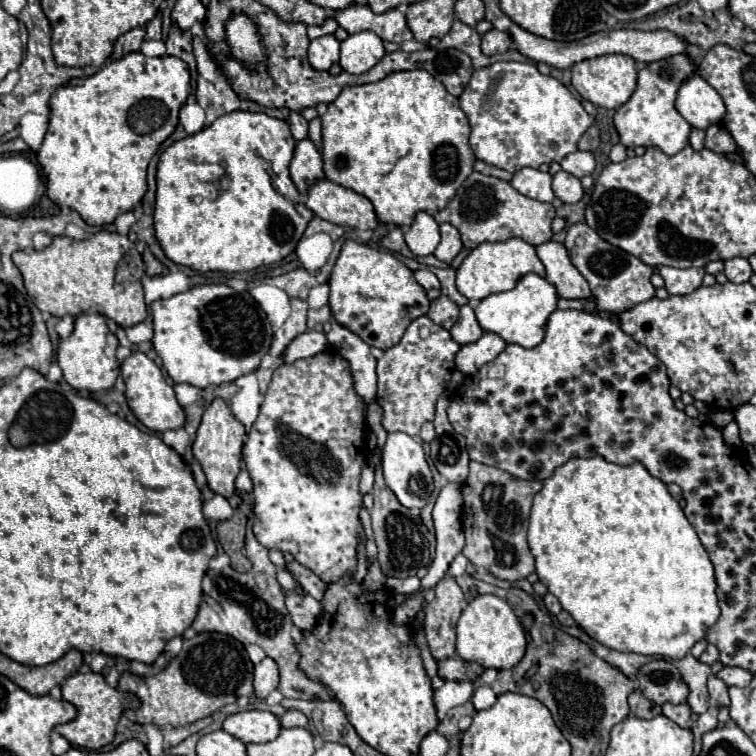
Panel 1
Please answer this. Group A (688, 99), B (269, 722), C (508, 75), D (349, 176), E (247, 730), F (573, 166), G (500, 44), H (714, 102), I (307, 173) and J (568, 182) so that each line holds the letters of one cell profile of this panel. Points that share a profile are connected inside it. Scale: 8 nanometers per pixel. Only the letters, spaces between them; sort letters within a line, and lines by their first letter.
A H
B E
C
D
F
G
I
J

